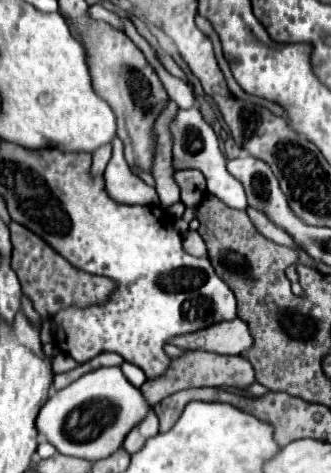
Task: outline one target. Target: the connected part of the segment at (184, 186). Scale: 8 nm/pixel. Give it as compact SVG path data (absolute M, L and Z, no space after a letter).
M179 170L175 176L179 188L181 188L181 202L187 208L197 210L197 206L205 200L207 196L207 184L205 176L199 170Z

